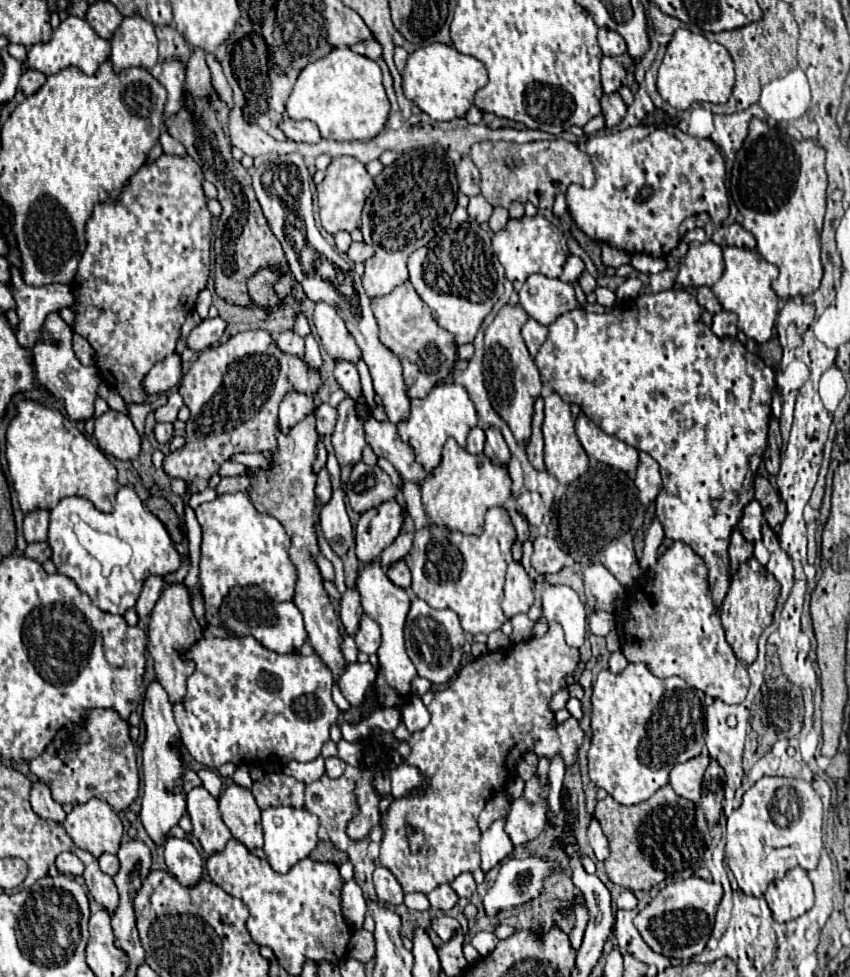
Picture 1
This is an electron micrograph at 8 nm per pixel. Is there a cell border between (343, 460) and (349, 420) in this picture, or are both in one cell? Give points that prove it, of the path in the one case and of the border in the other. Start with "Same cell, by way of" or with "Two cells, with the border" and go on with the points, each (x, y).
Same cell, by way of (349, 440)

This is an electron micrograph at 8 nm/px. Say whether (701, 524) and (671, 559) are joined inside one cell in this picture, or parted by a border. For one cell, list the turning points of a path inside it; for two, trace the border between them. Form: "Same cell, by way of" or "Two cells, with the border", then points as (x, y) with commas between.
Two cells, with the border (674, 541), (684, 542), (684, 544), (690, 546), (706, 564), (710, 592), (714, 606), (717, 606), (719, 611)

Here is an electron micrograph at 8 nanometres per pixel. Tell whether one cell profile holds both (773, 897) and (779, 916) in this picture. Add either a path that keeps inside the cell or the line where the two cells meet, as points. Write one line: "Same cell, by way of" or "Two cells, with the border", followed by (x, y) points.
Same cell, by way of (778, 906)

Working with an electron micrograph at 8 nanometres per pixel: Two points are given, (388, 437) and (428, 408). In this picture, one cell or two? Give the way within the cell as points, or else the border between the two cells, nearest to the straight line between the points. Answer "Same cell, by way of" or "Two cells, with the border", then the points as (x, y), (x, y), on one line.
Two cells, with the border (397, 425), (400, 440), (412, 448), (416, 462), (421, 464), (424, 470), (429, 471)

